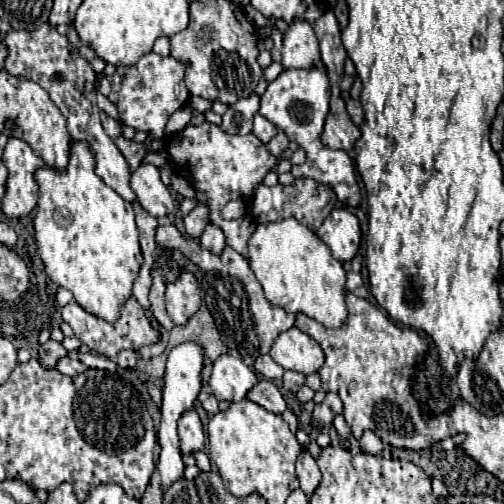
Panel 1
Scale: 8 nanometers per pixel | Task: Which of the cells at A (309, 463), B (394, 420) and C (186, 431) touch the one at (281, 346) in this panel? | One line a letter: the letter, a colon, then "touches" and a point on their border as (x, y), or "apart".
A: apart
B: touches (315, 341)
C: apart

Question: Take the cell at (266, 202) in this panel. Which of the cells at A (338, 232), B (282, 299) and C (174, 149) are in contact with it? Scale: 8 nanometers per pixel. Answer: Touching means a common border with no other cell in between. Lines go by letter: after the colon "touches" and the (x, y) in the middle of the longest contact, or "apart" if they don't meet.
A: touches (324, 219)
B: touches (289, 217)
C: touches (255, 191)

